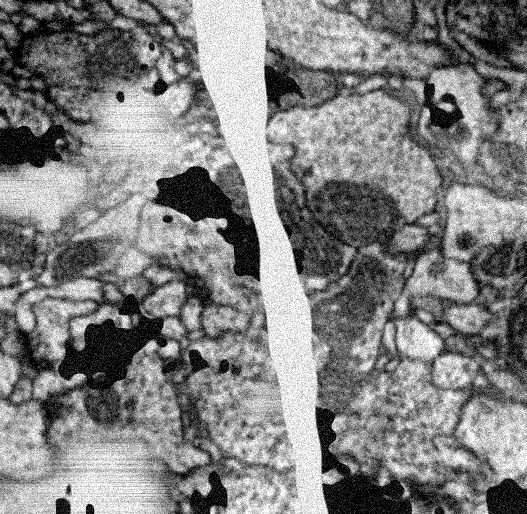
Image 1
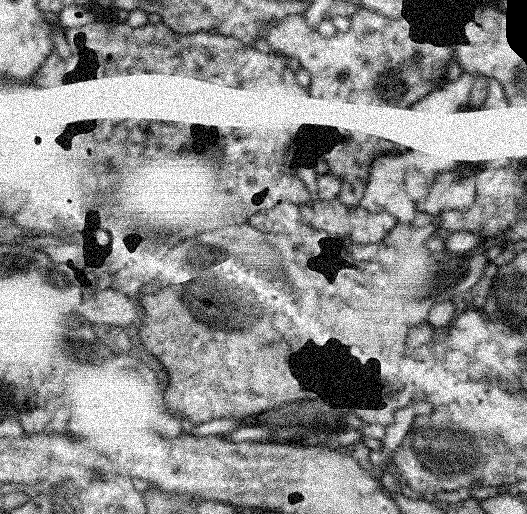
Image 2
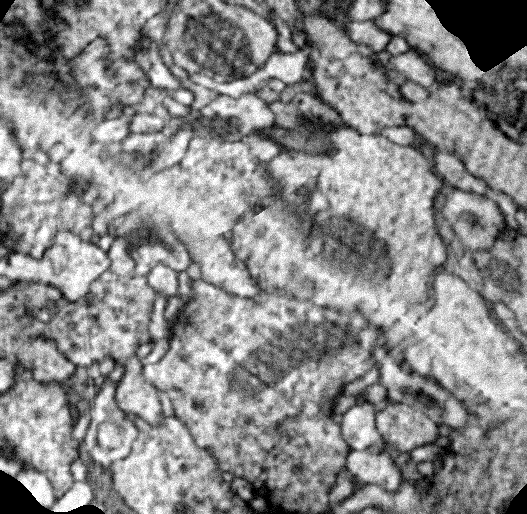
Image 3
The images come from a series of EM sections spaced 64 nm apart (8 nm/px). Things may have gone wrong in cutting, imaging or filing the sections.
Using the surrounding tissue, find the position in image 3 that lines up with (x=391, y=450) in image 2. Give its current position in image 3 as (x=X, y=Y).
(x=272, y=72)

